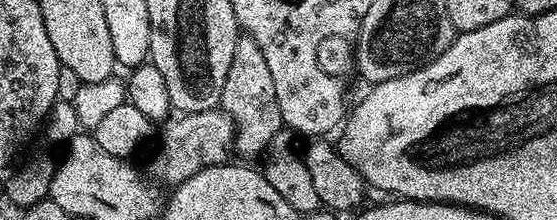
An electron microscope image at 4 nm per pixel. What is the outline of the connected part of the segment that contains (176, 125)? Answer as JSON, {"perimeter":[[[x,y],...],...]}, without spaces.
{"perimeter":[[[221,109],[200,113],[178,113],[161,128],[157,143],[158,148],[150,159],[150,171],[155,175],[151,176],[159,184],[177,185],[200,173],[200,169],[215,167],[231,158],[234,151],[234,123]]]}

